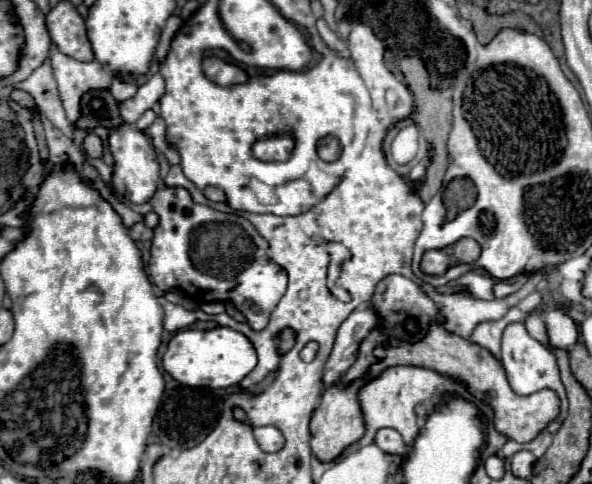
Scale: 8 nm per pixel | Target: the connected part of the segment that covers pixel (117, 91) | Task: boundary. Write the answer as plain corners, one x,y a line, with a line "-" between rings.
118,78
112,80
112,88
110,88
116,104
122,104
124,100
132,98
132,96
136,94
136,90
138,90
138,86
136,86
134,82
122,82
122,80
118,80

